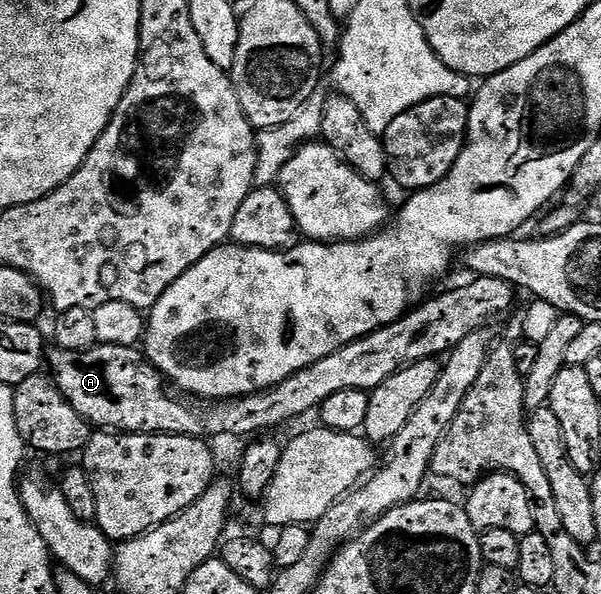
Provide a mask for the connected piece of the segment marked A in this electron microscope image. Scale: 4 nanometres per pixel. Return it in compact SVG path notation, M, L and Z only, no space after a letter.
M476 276L468 285L459 285L424 305L416 304L414 308L403 314L401 319L373 331L369 335L359 337L353 343L341 347L341 351L333 351L333 355L325 355L325 359L317 359L309 367L297 371L297 375L289 375L281 383L259 393L252 393L249 397L232 399L222 403L204 404L204 409L198 409L190 400L176 395L169 388L168 382L158 373L146 356L138 348L130 345L105 345L96 343L92 349L78 353L68 349L52 348L46 354L45 365L58 389L65 395L65 399L92 427L103 431L117 433L168 433L182 437L201 437L212 439L222 433L231 437L250 438L252 435L262 434L264 431L275 431L278 425L291 421L294 417L303 417L307 412L318 410L319 406L329 399L329 395L337 395L337 391L361 391L367 393L375 389L389 375L401 371L406 365L424 361L430 357L439 359L448 351L457 347L465 335L473 335L473 331L484 328L494 317L507 313L515 301L517 289L505 279Z

